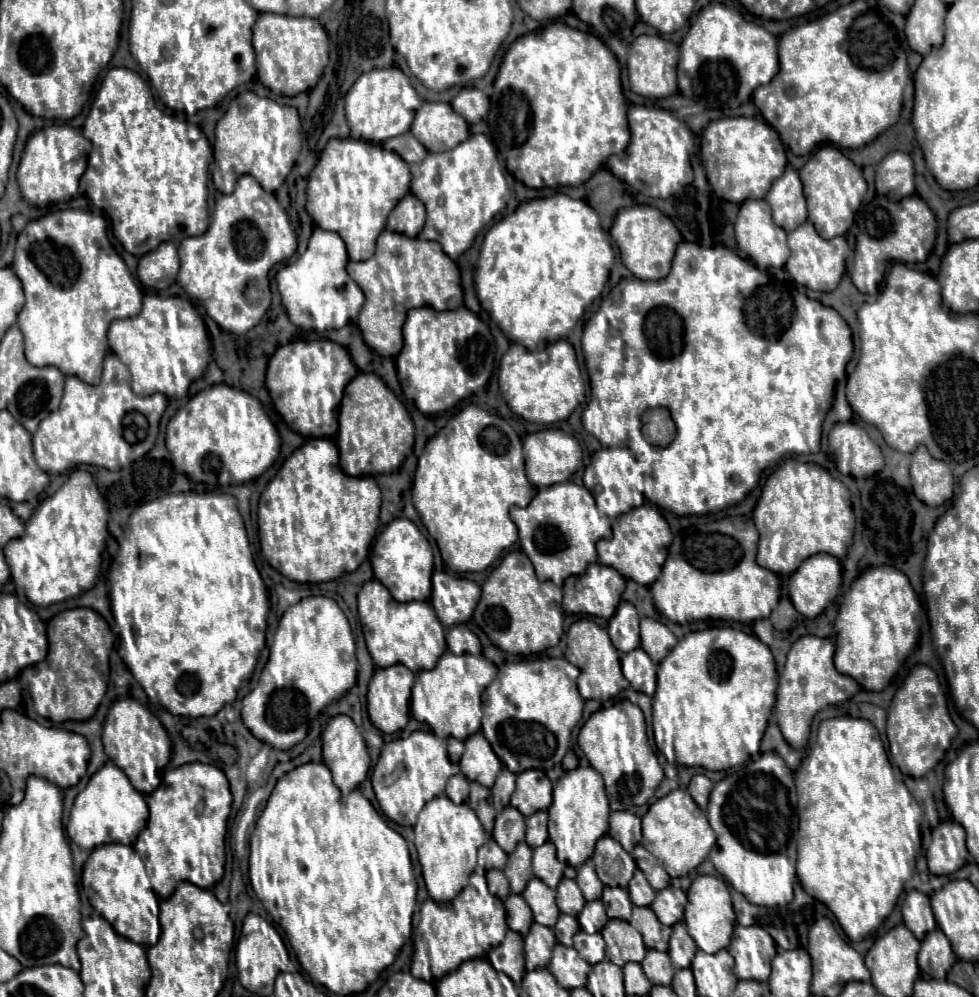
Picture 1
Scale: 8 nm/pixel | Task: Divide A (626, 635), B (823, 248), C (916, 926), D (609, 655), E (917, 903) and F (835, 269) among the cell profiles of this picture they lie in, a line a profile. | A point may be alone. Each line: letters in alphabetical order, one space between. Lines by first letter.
A
B F
C E
D

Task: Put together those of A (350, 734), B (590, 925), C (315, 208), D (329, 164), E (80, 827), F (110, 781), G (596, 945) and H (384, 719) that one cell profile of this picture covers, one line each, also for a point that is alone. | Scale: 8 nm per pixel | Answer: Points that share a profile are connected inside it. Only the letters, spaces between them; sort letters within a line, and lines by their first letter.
A
B
C D
E F
G
H

